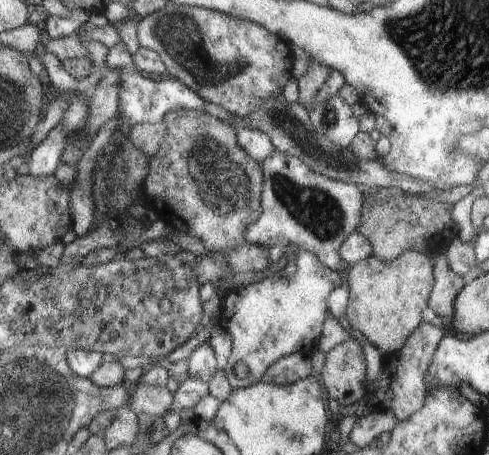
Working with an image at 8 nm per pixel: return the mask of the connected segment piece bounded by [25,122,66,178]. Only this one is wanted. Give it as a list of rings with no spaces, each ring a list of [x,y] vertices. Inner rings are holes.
[[[59,122],[49,130],[45,138],[27,154],[27,175],[31,178],[45,178],[51,176],[57,164],[59,156],[64,148],[65,134],[59,126]]]

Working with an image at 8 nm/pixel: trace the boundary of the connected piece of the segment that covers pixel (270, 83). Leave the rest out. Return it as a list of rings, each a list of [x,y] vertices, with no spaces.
[[[167,2],[159,10],[141,18],[136,26],[139,47],[156,52],[173,78],[205,102],[220,106],[233,116],[246,117],[263,100],[279,96],[283,86],[292,78],[293,52],[290,44],[255,22],[233,18],[208,8]]]

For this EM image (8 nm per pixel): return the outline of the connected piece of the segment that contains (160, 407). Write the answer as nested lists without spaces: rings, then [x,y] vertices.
[[[137,382],[136,387],[129,394],[127,405],[129,410],[137,416],[139,414],[161,416],[169,410],[171,398],[173,398],[173,393],[166,387],[147,386],[147,384]]]

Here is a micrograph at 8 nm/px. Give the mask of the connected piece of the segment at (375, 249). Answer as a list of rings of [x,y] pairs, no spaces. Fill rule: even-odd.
[[[399,188],[377,189],[373,190],[373,192],[363,194],[361,218],[359,218],[359,224],[357,224],[355,231],[367,239],[369,246],[371,246],[371,255],[375,256],[377,260],[389,262],[389,260],[393,260],[398,254],[406,250],[415,250],[426,254],[431,252],[431,256],[433,257],[435,255],[434,252],[437,252],[439,248],[445,246],[445,242],[449,244],[457,236],[457,230],[453,228],[455,226],[457,229],[457,226],[450,217],[451,209],[452,204],[438,200],[430,200],[426,195],[417,196],[414,193],[403,192]]]

